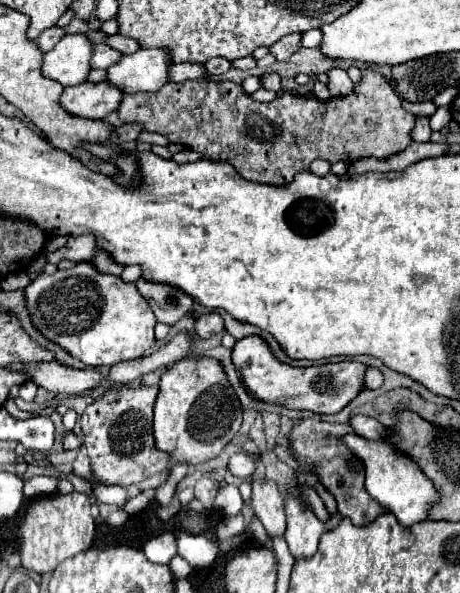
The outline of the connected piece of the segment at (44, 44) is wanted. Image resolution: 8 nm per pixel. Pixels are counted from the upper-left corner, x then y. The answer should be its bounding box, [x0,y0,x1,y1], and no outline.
[33,26,63,52]

